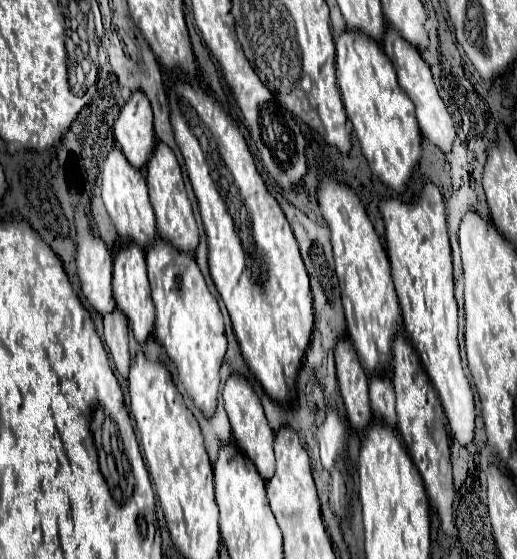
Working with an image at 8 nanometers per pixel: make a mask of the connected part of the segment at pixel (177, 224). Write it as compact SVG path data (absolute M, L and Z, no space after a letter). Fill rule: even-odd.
M164 142L156 144L154 154L146 164L146 180L148 180L148 190L150 190L150 202L156 212L156 224L158 224L160 238L170 242L172 246L176 246L182 252L194 252L194 248L198 246L198 226L194 220L192 204L190 204L186 188L184 188L180 164L178 164L174 152Z

